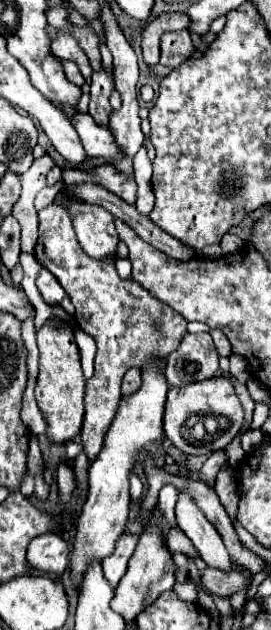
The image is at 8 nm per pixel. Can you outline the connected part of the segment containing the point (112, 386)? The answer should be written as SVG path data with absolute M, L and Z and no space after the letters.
M55 203L38 212L40 237L34 249L36 259L42 267L46 267L70 295L76 307L76 323L82 331L96 339L96 359L94 359L94 377L86 381L86 415L90 421L82 423L80 439L82 439L82 453L94 461L100 447L104 433L114 417L98 417L98 415L114 415L120 393L120 381L130 367L144 367L150 355L164 355L168 357L176 345L180 343L182 335L186 333L186 321L172 311L166 303L152 297L142 285L136 281L122 281L115 267L116 257L92 259L84 255L80 243L76 243L76 233L72 231L72 221L65 209Z

